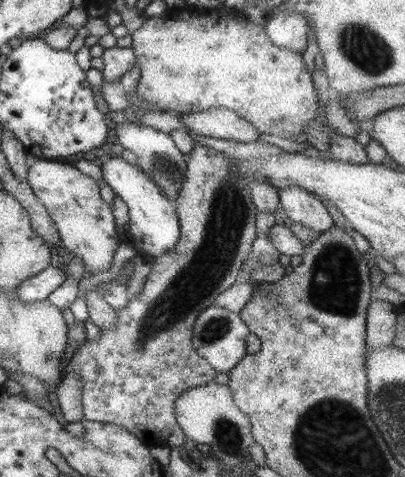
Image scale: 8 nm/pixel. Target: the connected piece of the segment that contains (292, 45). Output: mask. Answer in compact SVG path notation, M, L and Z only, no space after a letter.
M276 10L263 28L273 45L302 54L307 43L307 24L306 19L293 10Z

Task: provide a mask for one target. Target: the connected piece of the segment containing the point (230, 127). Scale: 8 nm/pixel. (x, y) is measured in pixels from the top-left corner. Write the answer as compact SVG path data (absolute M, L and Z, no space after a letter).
M209 108L203 112L181 113L181 123L192 132L208 138L237 142L255 142L260 133L237 113L225 108Z

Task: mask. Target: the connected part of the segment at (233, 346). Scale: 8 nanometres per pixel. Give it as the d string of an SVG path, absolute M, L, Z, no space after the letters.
M213 305L196 316L192 324L191 342L197 354L201 355L215 372L227 373L246 354L245 338L249 333L237 313Z

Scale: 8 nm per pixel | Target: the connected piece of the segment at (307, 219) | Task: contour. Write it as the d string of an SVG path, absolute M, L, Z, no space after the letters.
M289 186L279 190L278 206L283 208L293 223L313 228L319 233L329 230L334 224L319 198L305 192L303 188Z

